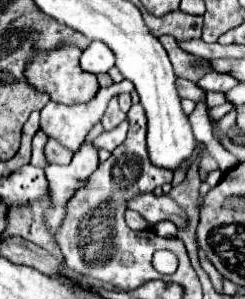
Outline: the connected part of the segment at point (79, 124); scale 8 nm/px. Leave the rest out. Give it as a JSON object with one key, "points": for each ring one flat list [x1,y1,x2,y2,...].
{"points":[[124,79,120,83,112,84,108,89,100,89,96,99,92,99,86,105,66,107,66,105,58,105,58,103,50,101,42,109,40,127,48,137,60,141,60,145,64,145,66,149,78,149,80,143,84,141,84,137,88,135,88,129,92,129,94,123,98,123,102,119,102,113,104,113,108,101,114,95,131,93,134,90,132,82]]}

